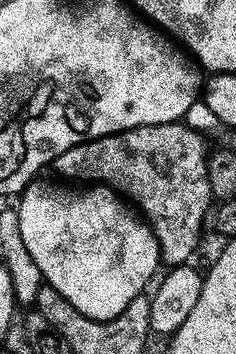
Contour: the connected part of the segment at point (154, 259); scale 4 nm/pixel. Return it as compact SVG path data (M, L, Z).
M36 179L23 190L21 196L18 198L18 201L20 201L19 206L17 206L17 212L20 217L21 236L25 241L26 250L32 256L33 263L40 269L42 280L54 287L73 308L81 311L81 315L85 315L89 319L93 319L94 321L108 321L117 315L121 315L121 311L125 311L125 307L129 307L132 299L140 296L146 290L143 288L147 284L149 284L148 286L152 284L151 276L155 272L157 272L156 274L160 272L159 240L155 237L151 226L147 224L142 216L136 215L133 212L132 206L120 194L116 193L114 189L108 189L106 187L71 187L75 189L66 189L63 185L54 185L51 181L43 180Z

